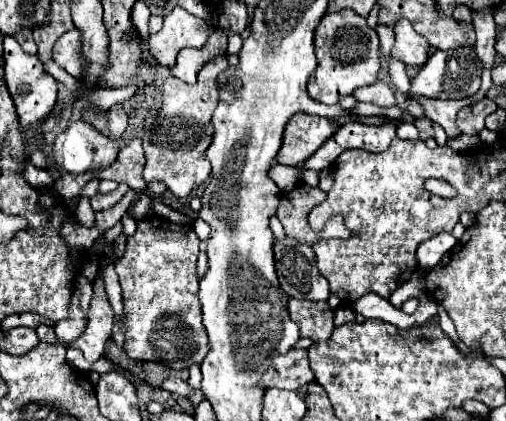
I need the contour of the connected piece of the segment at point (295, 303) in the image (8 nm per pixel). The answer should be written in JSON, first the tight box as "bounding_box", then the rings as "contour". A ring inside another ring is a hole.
{"bounding_box":[289,299,333,341],"contour":[[[289,299],[289,315],[299,325],[301,337],[317,341],[327,341],[333,331],[333,311],[327,301],[315,303],[307,299]]]}

